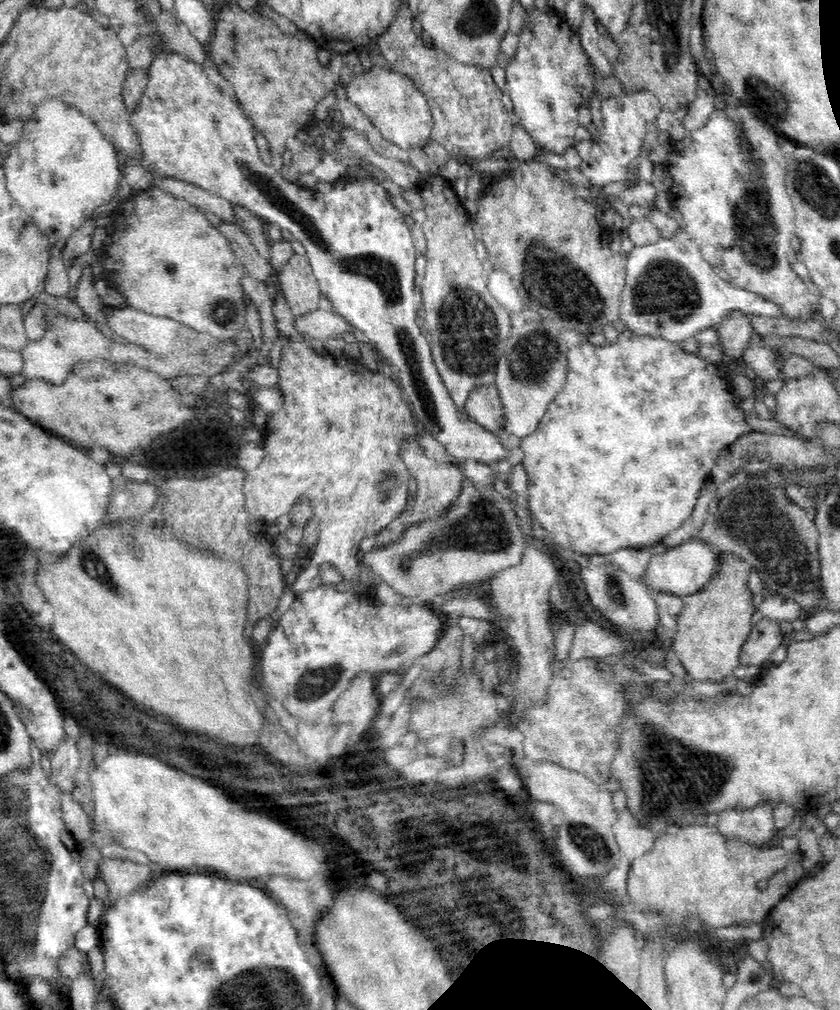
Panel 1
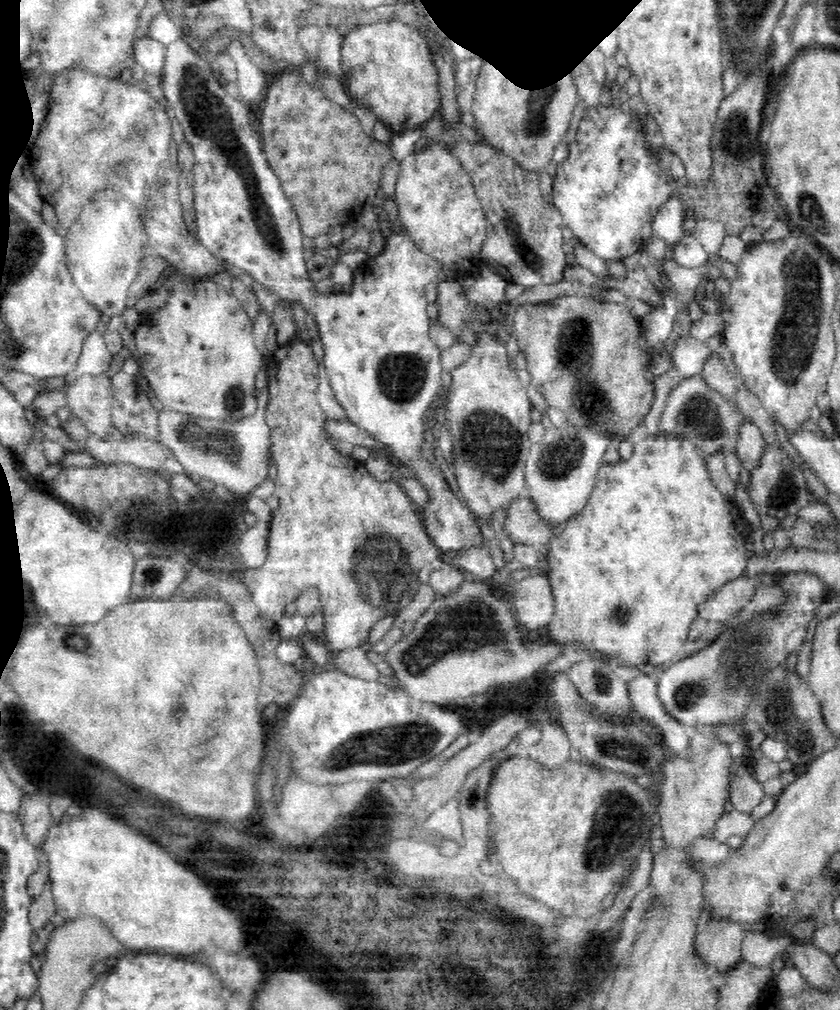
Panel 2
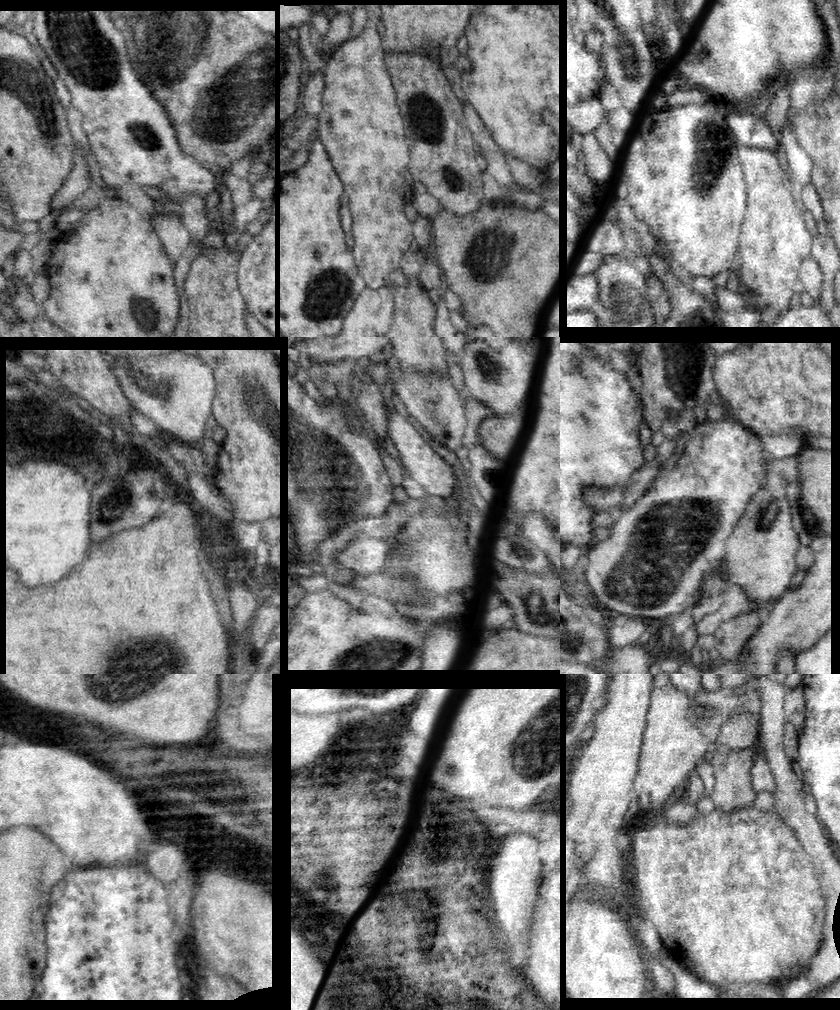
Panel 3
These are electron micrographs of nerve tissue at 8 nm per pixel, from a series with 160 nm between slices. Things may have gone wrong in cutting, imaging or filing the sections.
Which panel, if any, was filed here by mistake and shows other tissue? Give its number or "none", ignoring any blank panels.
none

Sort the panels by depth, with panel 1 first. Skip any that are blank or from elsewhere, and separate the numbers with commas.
1, 2, 3

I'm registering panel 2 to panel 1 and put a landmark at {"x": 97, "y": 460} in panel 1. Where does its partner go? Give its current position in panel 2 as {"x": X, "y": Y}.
{"x": 110, "y": 548}

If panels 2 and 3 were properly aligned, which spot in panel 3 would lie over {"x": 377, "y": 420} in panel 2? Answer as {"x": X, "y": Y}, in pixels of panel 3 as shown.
{"x": 298, "y": 335}

